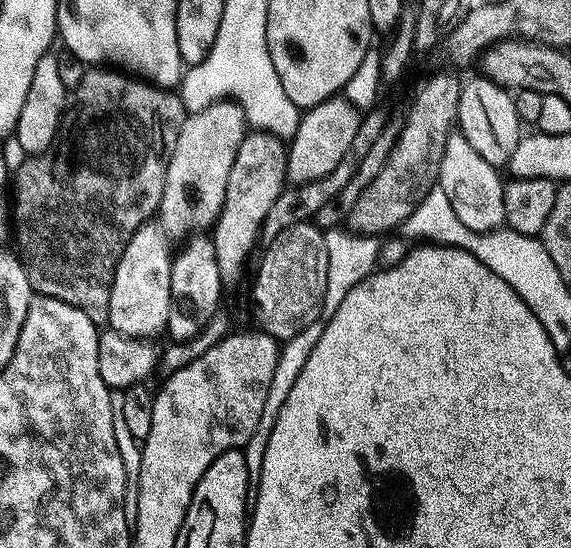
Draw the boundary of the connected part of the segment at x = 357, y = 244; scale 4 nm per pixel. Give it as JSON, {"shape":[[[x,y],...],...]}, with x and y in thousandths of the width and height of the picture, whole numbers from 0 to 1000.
{"shape":[[[609,420],[578,422],[569,432],[569,454],[576,465],[576,484],[573,485],[573,544],[566,551],[562,578],[545,588],[545,595],[538,595],[538,602],[531,602],[524,617],[504,622],[492,637],[492,651],[482,668],[482,690],[475,690],[475,712],[468,719],[468,741],[461,741],[461,763],[454,763],[454,788],[447,805],[447,819],[450,818],[447,832],[452,841],[468,836],[468,814],[475,807],[482,770],[489,770],[489,755],[496,741],[503,741],[503,726],[510,726],[510,712],[517,712],[517,697],[524,697],[524,682],[531,682],[531,668],[538,668],[538,653],[545,653],[552,631],[559,631],[559,617],[566,617],[569,597],[576,593],[580,580],[587,580],[601,544],[608,544],[608,536],[622,529],[622,522],[629,522],[655,502],[664,482],[662,440],[643,431],[622,431]]]}

